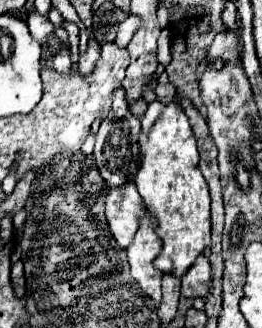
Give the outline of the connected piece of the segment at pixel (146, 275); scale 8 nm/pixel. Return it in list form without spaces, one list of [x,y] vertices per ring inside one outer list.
[[[149,214],[143,216],[141,228],[133,238],[133,244],[127,248],[127,258],[131,266],[133,280],[141,286],[141,290],[151,296],[155,302],[161,300],[161,274],[153,266],[153,260],[161,252],[161,238],[155,234],[155,222]]]

